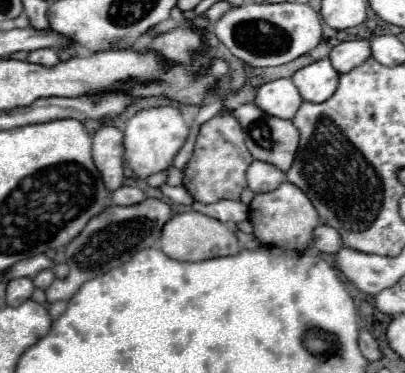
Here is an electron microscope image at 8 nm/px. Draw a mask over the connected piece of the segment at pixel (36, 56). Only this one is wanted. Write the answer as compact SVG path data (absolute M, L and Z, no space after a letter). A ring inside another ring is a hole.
M50 48L34 50L34 52L28 54L26 62L34 62L34 64L40 64L40 66L54 66L54 62L58 62L58 54Z

